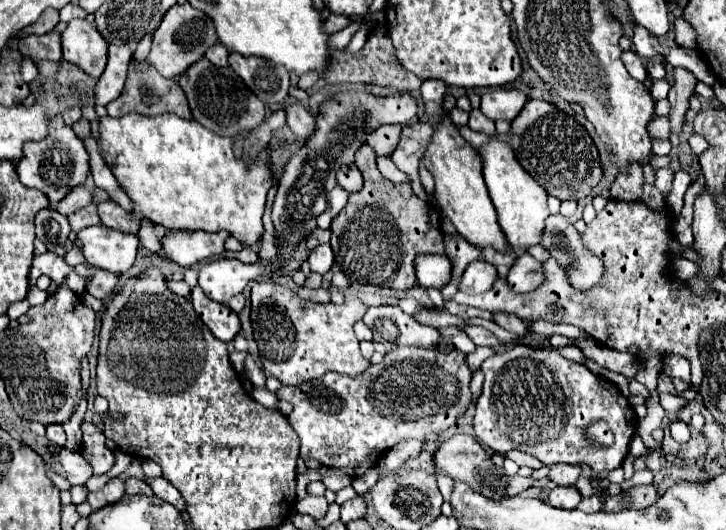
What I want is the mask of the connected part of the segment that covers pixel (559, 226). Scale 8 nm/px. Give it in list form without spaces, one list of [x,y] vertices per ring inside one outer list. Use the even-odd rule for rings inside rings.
[[[550,215],[546,219],[542,245],[566,269],[568,281],[574,289],[586,291],[600,281],[604,267],[600,259],[584,249],[580,235],[570,219],[562,215]]]

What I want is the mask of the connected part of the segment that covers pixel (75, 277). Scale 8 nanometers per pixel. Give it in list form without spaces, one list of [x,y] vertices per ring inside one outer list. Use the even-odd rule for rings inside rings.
[[[76,271],[68,273],[68,275],[64,277],[64,283],[66,283],[70,289],[78,291],[78,295],[82,295],[82,293],[84,293],[84,285],[86,285],[86,281],[84,281],[84,277],[80,277]]]

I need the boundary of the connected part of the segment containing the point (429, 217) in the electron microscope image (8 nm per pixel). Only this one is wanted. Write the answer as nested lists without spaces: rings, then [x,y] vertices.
[[[364,145],[356,153],[356,167],[364,177],[364,187],[350,195],[348,205],[330,225],[336,265],[354,285],[378,285],[398,291],[412,289],[416,283],[416,255],[444,253],[436,211],[430,203],[414,195],[410,183],[396,185],[384,179],[376,167],[372,147]]]

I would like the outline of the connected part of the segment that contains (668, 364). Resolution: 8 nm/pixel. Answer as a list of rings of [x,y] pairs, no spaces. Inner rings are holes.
[[[668,355],[662,359],[662,369],[670,375],[670,377],[678,377],[686,383],[690,383],[690,363],[686,363],[682,357],[676,355]]]

